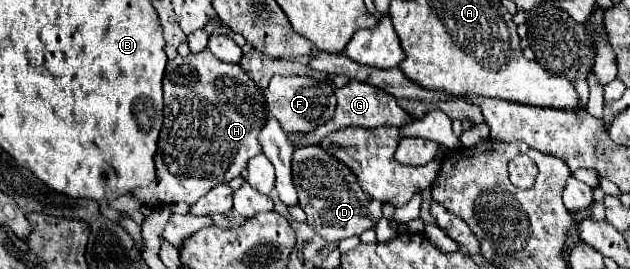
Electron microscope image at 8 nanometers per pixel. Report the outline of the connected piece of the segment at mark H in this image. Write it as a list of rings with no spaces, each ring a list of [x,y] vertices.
[[[211,50],[169,60],[163,78],[163,92],[165,122],[159,134],[159,148],[155,154],[157,174],[149,186],[137,188],[133,192],[133,198],[137,198],[143,206],[165,206],[175,202],[195,204],[213,186],[227,184],[233,178],[241,176],[241,172],[247,168],[247,160],[255,154],[261,154],[259,132],[265,126],[263,94],[243,68],[239,68],[237,64],[221,62]]]

